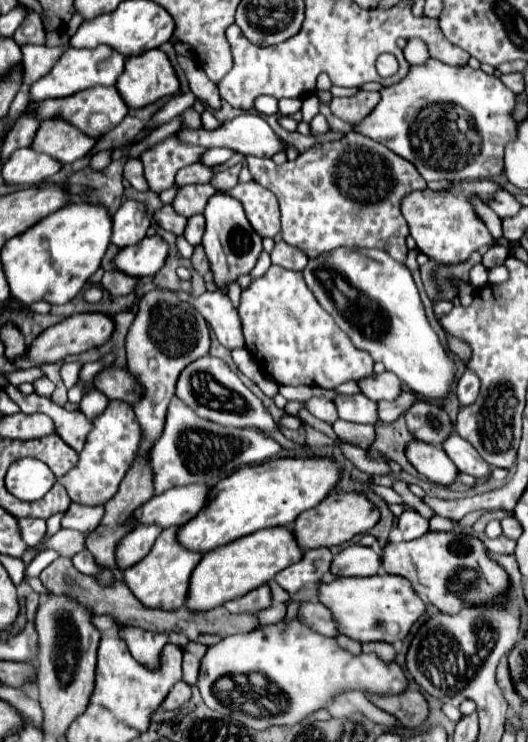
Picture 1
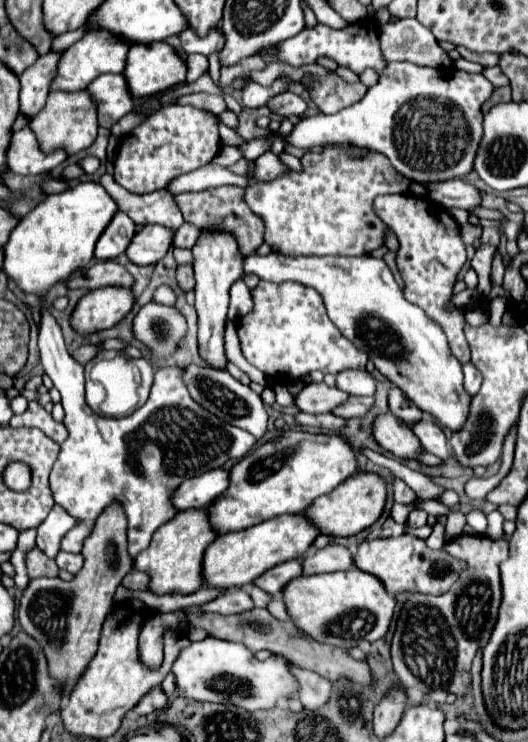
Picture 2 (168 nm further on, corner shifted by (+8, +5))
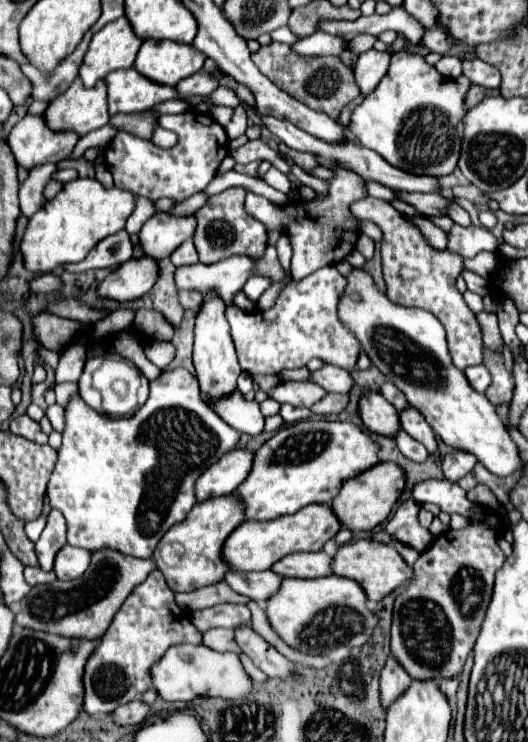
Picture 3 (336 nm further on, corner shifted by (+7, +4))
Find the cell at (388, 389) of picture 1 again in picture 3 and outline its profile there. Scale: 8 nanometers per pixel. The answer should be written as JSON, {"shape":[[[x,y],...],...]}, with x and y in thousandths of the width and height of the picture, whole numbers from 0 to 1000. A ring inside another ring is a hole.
{"shape":[[[612,492],[604,500],[593,503],[589,513],[608,519],[623,530],[661,530],[672,519],[669,508],[653,497],[638,497],[631,492]]]}

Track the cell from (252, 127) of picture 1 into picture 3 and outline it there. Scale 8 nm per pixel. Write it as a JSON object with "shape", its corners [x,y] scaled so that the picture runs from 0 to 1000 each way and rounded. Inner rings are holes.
{"shape":[[[767,69],[744,71],[733,101],[665,152],[661,177],[684,195],[722,206],[722,212],[752,222],[752,228],[816,239],[854,236],[873,212],[877,158],[884,152],[881,128],[888,117],[892,109],[881,101],[873,101],[869,109],[847,106],[797,74]]]}

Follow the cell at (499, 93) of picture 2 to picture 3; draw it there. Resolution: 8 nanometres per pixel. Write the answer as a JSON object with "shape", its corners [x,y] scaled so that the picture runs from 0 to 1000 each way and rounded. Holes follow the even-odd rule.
{"shape":[[[892,115],[888,125],[884,125],[884,147],[896,147],[900,142],[907,142],[922,128],[949,128],[945,120],[911,120],[907,115]]]}

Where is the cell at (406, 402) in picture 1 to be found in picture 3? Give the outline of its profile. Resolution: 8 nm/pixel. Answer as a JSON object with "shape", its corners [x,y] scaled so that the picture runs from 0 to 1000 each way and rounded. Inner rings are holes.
{"shape":[[[623,530],[616,538],[608,538],[608,543],[593,546],[589,554],[597,559],[642,559],[657,546],[661,546],[661,532]]]}

